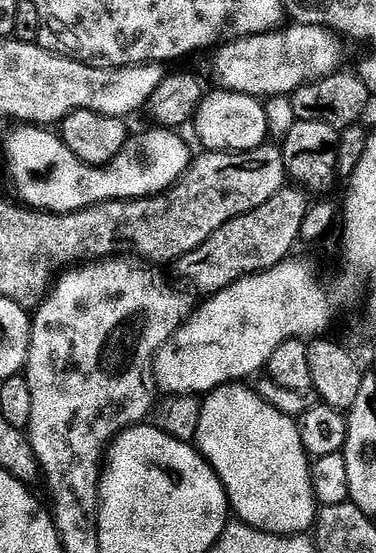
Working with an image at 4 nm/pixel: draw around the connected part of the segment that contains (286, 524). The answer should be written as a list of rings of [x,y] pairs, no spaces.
[[[244,382],[224,384],[207,393],[201,403],[201,418],[194,439],[201,456],[223,482],[231,511],[243,523],[260,532],[273,532],[276,536],[304,534],[315,525],[318,515],[316,495],[312,489],[312,469],[308,451],[302,446],[300,425],[293,417],[280,413],[264,401],[255,387]]]

